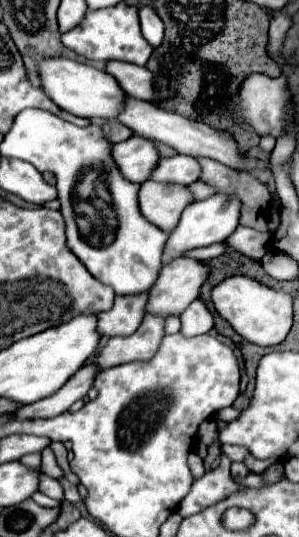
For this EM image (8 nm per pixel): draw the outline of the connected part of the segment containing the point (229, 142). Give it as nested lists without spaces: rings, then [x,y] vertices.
[[[127,99],[125,103],[125,109],[123,113],[119,115],[119,121],[123,125],[127,125],[129,129],[133,129],[135,133],[139,133],[141,137],[153,137],[157,141],[163,141],[167,145],[171,145],[173,149],[177,149],[179,153],[183,155],[193,155],[193,157],[209,157],[209,159],[215,159],[227,167],[233,167],[233,169],[241,169],[241,171],[251,171],[251,169],[269,169],[271,165],[269,163],[263,163],[263,161],[253,161],[253,159],[247,159],[243,155],[239,155],[239,149],[237,149],[237,143],[235,139],[227,133],[227,131],[217,131],[217,129],[211,129],[209,125],[205,123],[199,123],[199,121],[193,121],[193,119],[185,119],[177,113],[169,113],[169,111],[163,111],[159,107],[155,107],[153,103],[149,101],[141,101],[141,99]]]

